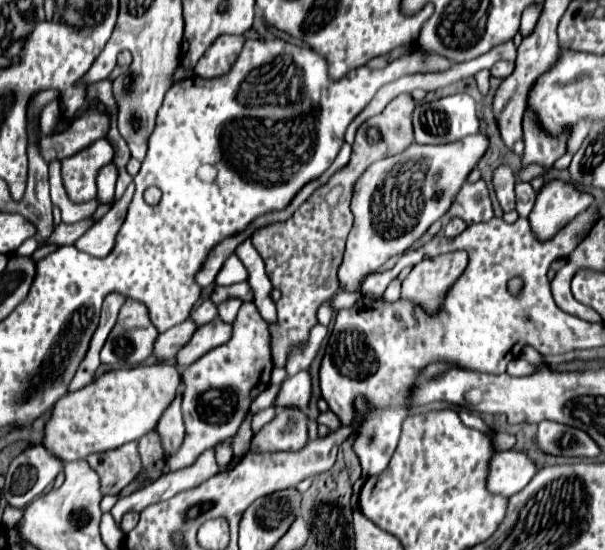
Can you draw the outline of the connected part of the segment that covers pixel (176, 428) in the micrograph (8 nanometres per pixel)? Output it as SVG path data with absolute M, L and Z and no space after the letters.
M178 393L178 397L166 409L166 413L162 415L162 419L158 421L158 427L156 427L156 431L162 439L162 449L164 449L166 457L174 455L178 451L178 447L182 445L182 439L184 439L184 423L182 423L180 401L182 401L182 395Z

